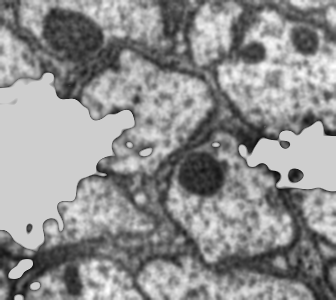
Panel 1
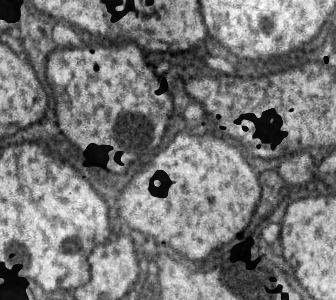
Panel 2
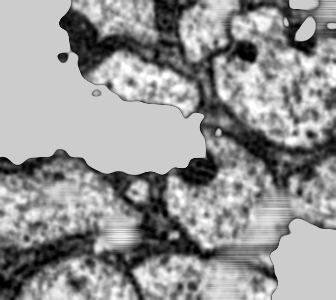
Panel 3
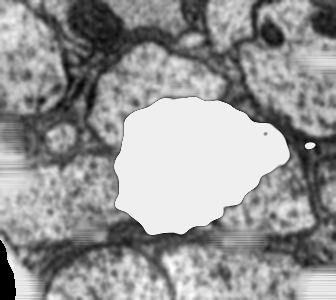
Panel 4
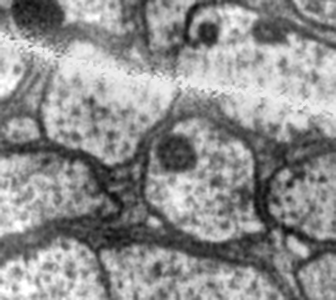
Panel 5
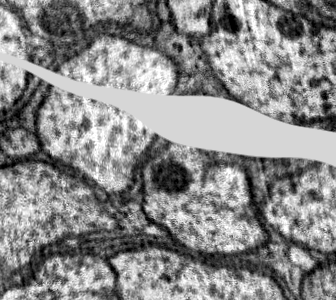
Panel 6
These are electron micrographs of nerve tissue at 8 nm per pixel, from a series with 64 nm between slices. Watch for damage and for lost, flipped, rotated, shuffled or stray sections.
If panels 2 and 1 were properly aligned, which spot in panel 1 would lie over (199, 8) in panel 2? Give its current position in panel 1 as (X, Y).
(143, 299)

